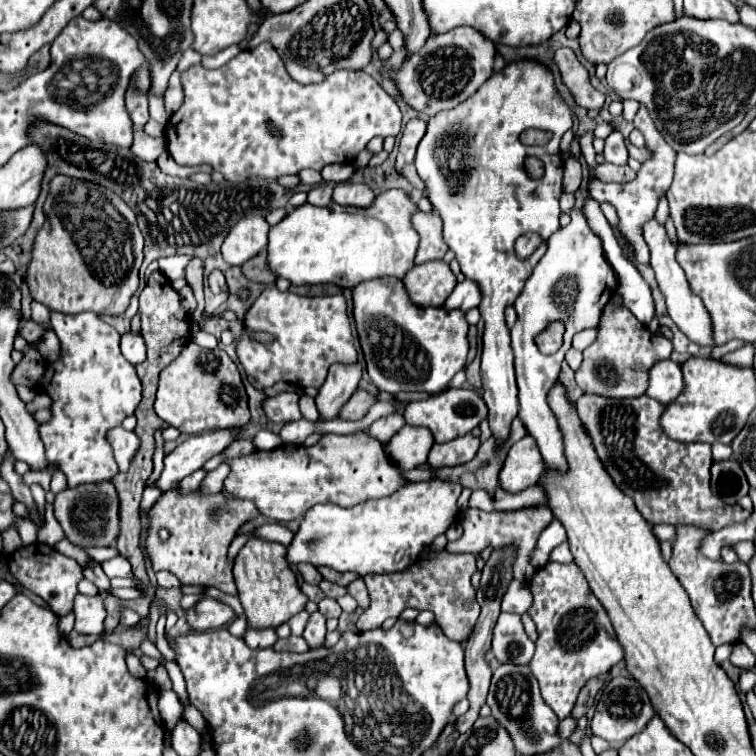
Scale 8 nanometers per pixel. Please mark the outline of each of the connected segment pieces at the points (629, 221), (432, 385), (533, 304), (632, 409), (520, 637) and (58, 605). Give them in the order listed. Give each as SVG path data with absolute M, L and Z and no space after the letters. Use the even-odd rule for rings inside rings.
M640 104L640 108L638 108L638 114L634 116L634 126L644 134L646 146L652 150L652 160L644 162L642 168L640 168L640 172L638 172L638 176L636 176L636 180L626 182L626 184L610 184L610 182L602 182L602 180L594 178L594 180L588 184L588 194L590 194L594 200L598 200L598 202L610 202L610 204L616 208L616 212L618 212L618 216L620 216L620 228L618 228L618 232L620 232L622 236L626 236L626 238L634 244L636 260L638 260L640 264L650 264L650 262L648 262L648 258L650 258L648 246L646 246L646 242L644 242L644 238L642 238L642 224L648 222L648 220L654 216L660 194L666 194L666 190L668 190L668 186L670 186L670 182L672 182L676 152L672 150L672 146L668 146L668 142L664 142L662 134L656 130L656 126L654 126L654 122L652 122L648 110L646 110L642 104Z
M376 278L368 282L360 282L352 288L352 300L354 300L354 322L358 340L364 352L364 362L368 376L372 384L388 394L396 392L440 392L448 386L452 376L466 368L468 358L468 322L466 312L462 310L446 310L444 306L416 306L410 302L406 286L402 278Z
M574 208L570 216L572 216L572 222L550 236L548 252L542 256L542 260L534 268L534 274L528 278L522 294L516 298L514 308L518 314L518 320L512 328L516 382L520 390L518 418L528 428L528 434L536 438L546 468L558 470L558 472L568 470L566 456L564 456L564 436L556 422L554 412L550 410L546 402L546 396L550 388L554 386L554 382L558 380L560 364L564 360L566 350L572 346L574 334L586 328L596 328L604 304L616 292L616 272L612 270L612 266L608 266L608 260L604 258L600 238L588 228L586 218L582 216L578 208ZM554 320L560 320L566 324L564 344L556 354L544 356L538 352L534 336L542 332Z
M584 394L576 400L576 412L606 472L634 500L648 524L694 524L720 530L734 522L744 522L750 516L742 506L724 504L720 498L716 506L710 506L714 498L710 478L706 476L712 466L710 444L684 444L668 438L660 426L660 414L664 414L662 402L648 396L616 400Z
M502 612L494 628L492 652L500 662L528 664L534 656L534 642L526 636L518 614Z
M32 544L32 546L22 546L14 554L10 554L8 556L8 568L14 574L14 578L26 590L38 594L58 618L72 612L74 598L78 594L78 582L82 580L82 568L78 566L76 560L62 556L60 552L56 552L50 546L38 544L38 548L36 548L36 544Z

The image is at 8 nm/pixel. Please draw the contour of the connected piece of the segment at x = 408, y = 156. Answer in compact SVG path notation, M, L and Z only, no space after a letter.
M410 120L402 132L400 138L400 152L398 152L398 160L396 160L396 168L402 170L404 164L412 162L416 156L416 148L420 144L420 138L424 136L426 130L426 122L424 120Z

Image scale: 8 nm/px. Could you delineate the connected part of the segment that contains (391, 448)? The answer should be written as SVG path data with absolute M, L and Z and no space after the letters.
M404 426L386 446L386 454L400 470L414 470L426 464L428 452L434 444L434 436L424 426Z

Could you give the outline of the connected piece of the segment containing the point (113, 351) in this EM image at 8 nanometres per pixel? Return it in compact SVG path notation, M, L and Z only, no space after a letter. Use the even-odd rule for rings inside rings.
M50 311L50 321L62 344L62 360L50 364L42 378L42 386L54 400L52 420L38 426L46 458L60 464L72 488L112 480L114 474L118 474L118 466L106 442L106 432L120 426L140 404L142 386L138 374L120 352L120 334L98 314L80 312L64 316ZM100 420L104 422L104 430L100 430Z

